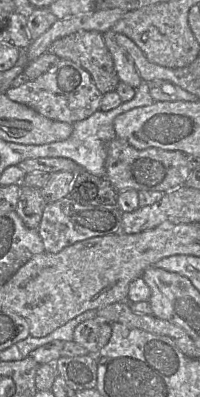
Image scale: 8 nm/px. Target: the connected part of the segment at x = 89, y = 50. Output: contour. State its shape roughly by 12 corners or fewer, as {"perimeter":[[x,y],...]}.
{"perimeter":[[80,30],[47,52],[88,71],[102,94],[120,82],[98,31]]}

